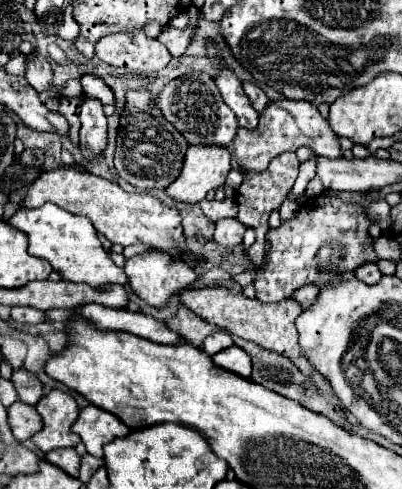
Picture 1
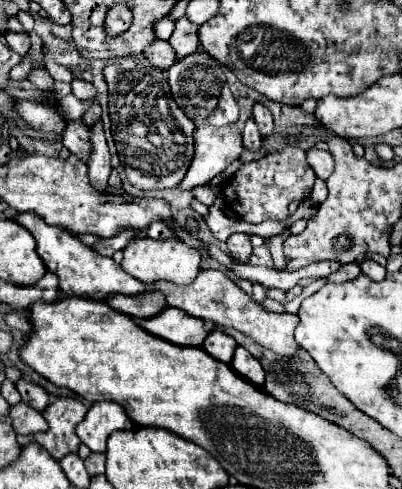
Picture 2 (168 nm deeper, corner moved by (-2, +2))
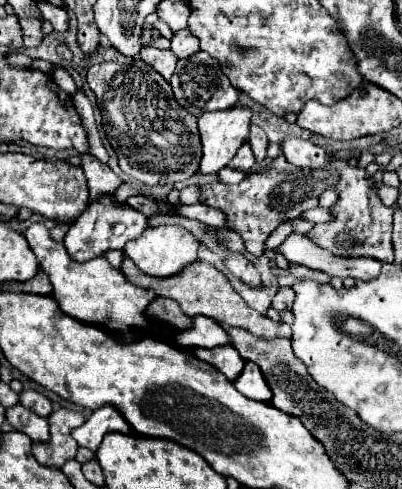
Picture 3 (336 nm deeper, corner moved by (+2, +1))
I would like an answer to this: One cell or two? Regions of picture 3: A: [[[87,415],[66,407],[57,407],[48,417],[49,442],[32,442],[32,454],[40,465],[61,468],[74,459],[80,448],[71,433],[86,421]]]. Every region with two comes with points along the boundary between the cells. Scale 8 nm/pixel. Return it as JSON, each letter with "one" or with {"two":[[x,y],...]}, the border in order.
{"A":"one"}

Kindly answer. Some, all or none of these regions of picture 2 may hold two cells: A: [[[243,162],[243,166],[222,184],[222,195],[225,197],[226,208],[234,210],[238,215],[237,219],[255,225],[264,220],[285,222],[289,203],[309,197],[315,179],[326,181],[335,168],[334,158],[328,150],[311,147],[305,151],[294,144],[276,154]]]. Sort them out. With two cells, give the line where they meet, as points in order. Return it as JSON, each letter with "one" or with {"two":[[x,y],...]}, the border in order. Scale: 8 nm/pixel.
{"A":{"two":[[306,151],[306,162],[316,178]]}}

